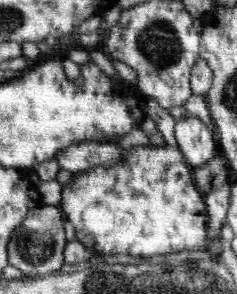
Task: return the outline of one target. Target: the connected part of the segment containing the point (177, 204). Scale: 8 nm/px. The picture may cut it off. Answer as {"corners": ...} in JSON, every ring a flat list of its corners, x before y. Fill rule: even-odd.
{"corners":[[148,97,147,101,147,116,155,121,155,126,159,131,159,134,163,136,165,140,164,146,135,146,129,150,126,150,124,154,124,161,120,163,115,163,110,167,105,167,103,165,97,165,87,172,75,173,71,182,65,184,62,187,62,199,59,204,59,209,62,211,64,218,71,222,71,226,75,229,75,241,79,241,85,248,89,250,96,250,99,254,129,254,129,256,142,256,150,257,155,256,155,254,171,254,171,252,181,252,181,250,205,250,207,248,206,238,206,222,208,219,207,216,207,207,204,201,204,196,201,192,198,191,198,187,195,185,195,180,193,177,193,170,190,166,186,164,184,155,179,150,178,142,175,138,175,123,176,121,171,117,170,112,162,108,157,102]]}

